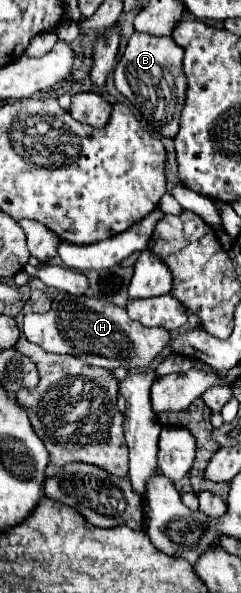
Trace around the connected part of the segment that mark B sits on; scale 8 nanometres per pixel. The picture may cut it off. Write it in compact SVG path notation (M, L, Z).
M135 32L115 68L115 88L133 104L141 118L161 138L175 138L179 118L187 98L187 78L183 74L183 48L171 36L149 36Z

